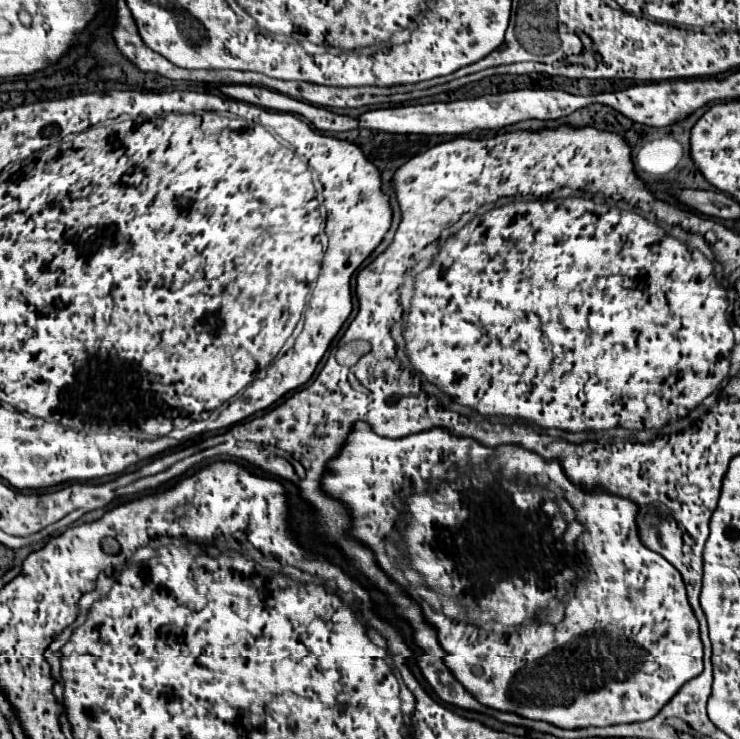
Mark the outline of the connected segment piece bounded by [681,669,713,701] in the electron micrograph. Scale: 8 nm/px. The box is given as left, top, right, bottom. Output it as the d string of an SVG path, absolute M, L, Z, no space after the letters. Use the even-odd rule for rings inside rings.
M705 669L699 677L695 677L695 681L683 685L681 693L699 693L699 701L707 701L711 695L711 683L713 683L713 673L711 669Z

